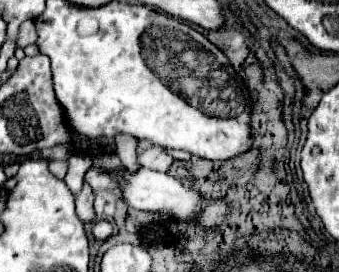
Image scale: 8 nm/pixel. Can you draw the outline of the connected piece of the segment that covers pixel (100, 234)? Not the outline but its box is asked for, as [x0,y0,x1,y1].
[92,220,112,240]

